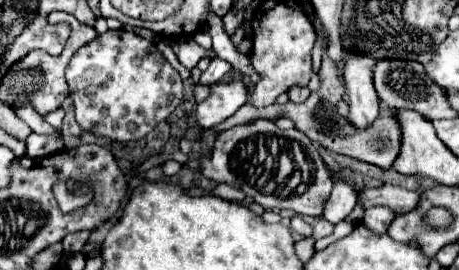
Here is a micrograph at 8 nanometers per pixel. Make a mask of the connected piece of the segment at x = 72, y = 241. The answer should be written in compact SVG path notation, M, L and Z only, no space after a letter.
M87 230L65 236L62 240L64 251L68 253L81 252L92 232L93 230Z

